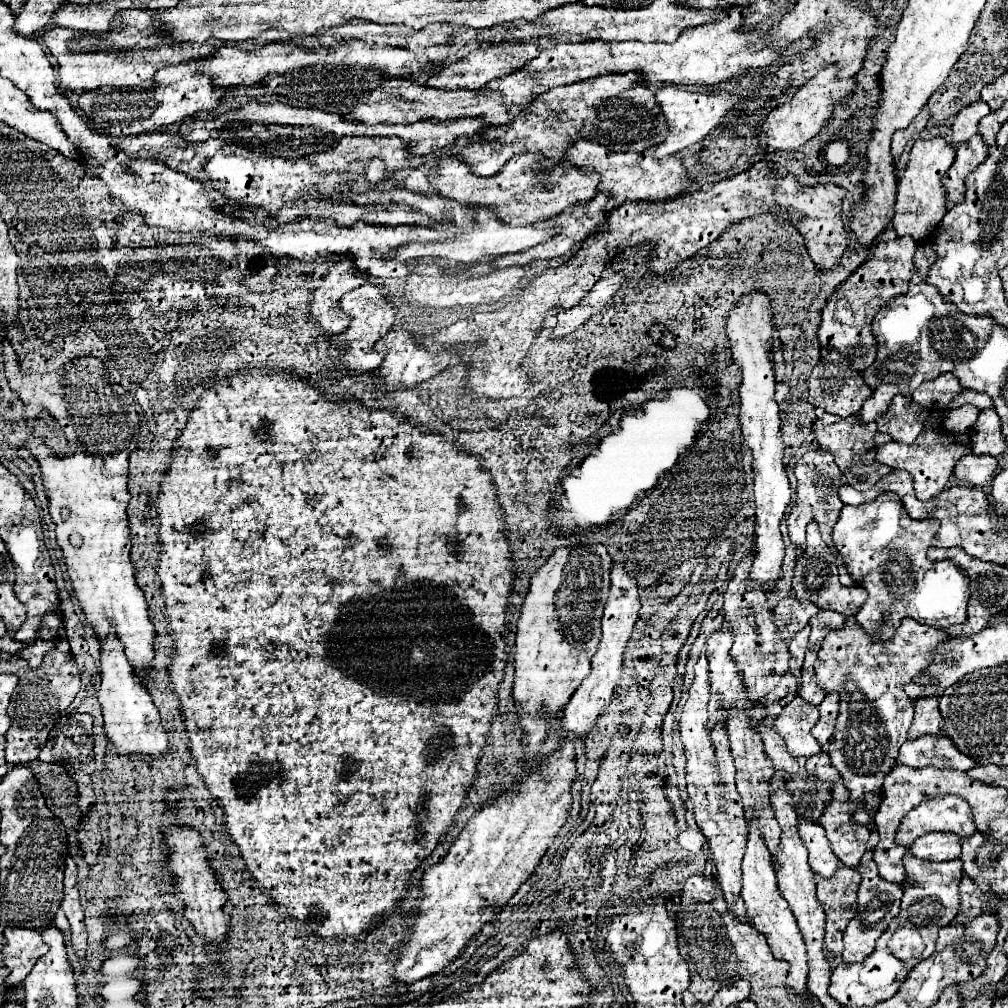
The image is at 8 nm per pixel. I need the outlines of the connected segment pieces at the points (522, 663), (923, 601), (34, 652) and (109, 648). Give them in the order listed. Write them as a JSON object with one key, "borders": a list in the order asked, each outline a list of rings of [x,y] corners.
{"borders":[[[[581,542],[577,546],[555,548],[549,560],[531,576],[531,586],[525,596],[521,618],[517,624],[517,652],[515,652],[515,686],[513,698],[519,712],[519,728],[523,728],[523,744],[527,746],[523,762],[531,762],[547,734],[547,718],[561,718],[563,708],[583,678],[589,676],[591,658],[601,636],[603,600],[609,588],[609,570],[613,558],[601,542]]],[[[885,492],[875,502],[861,506],[845,506],[841,510],[841,518],[833,528],[833,544],[843,556],[851,580],[869,592],[869,598],[855,614],[855,622],[865,632],[875,634],[877,640],[891,640],[903,618],[913,618],[919,624],[935,628],[949,628],[967,620],[965,608],[971,590],[969,584],[965,584],[965,578],[959,578],[961,570],[951,562],[931,562],[927,558],[927,548],[931,546],[937,530],[939,520],[911,520],[903,504],[899,504],[899,498],[891,492]]],[[[37,638],[37,640],[35,640],[35,644],[31,644],[31,646],[23,648],[23,650],[19,652],[19,656],[21,656],[21,658],[25,658],[31,666],[39,666],[39,664],[41,664],[41,660],[43,660],[43,654],[45,654],[47,650],[51,650],[51,648],[55,648],[55,644],[51,644],[51,642],[47,642],[47,640]]],[[[115,630],[101,642],[101,688],[97,692],[105,718],[105,734],[119,752],[139,754],[145,760],[153,760],[167,748],[167,734],[159,722],[159,710],[155,708],[147,688],[135,680],[133,668],[125,656],[123,644],[117,640]]]]}

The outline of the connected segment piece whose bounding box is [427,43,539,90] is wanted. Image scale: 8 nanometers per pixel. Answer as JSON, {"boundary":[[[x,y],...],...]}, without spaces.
{"boundary":[[[507,44],[505,48],[491,48],[491,50],[475,50],[463,60],[453,62],[451,66],[443,68],[439,74],[429,78],[429,86],[439,88],[439,90],[457,90],[457,88],[469,88],[469,90],[479,90],[483,88],[489,80],[493,78],[503,78],[509,76],[511,72],[517,72],[517,68],[523,68],[535,57],[539,55],[538,46],[535,44]]]}

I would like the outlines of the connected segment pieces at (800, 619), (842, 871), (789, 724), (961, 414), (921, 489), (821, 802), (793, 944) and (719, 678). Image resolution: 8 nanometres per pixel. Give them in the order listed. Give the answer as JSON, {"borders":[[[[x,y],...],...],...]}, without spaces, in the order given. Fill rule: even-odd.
{"borders":[[[[795,596],[783,598],[779,606],[775,608],[775,624],[777,624],[779,634],[789,642],[795,636],[795,632],[805,628],[811,616],[815,616],[817,612],[819,608],[813,606],[809,600],[799,602]]],[[[847,866],[839,868],[831,878],[819,874],[813,876],[817,886],[817,898],[825,910],[825,942],[823,948],[831,956],[841,956],[843,952],[843,932],[849,920],[857,914],[857,890],[861,876],[857,870]]],[[[803,698],[791,700],[775,720],[775,730],[785,740],[789,752],[795,758],[813,756],[821,752],[821,744],[811,734],[815,722],[817,722],[817,708],[807,704]]],[[[973,404],[951,408],[943,418],[943,428],[949,432],[967,432],[971,424],[975,424],[977,416],[979,416],[979,408],[975,408]]],[[[923,430],[913,444],[899,444],[899,442],[887,442],[877,448],[877,460],[891,466],[891,468],[901,468],[907,470],[913,478],[915,486],[915,496],[919,500],[929,500],[937,496],[943,488],[945,482],[949,480],[957,460],[967,454],[967,448],[963,444],[957,444],[951,434],[945,434],[943,430]]],[[[805,758],[799,760],[799,772],[787,782],[787,790],[793,796],[793,806],[797,810],[797,816],[801,820],[817,824],[825,806],[833,798],[833,784],[829,782],[817,782],[815,774],[809,774],[805,770]]],[[[757,820],[751,822],[749,826],[749,836],[747,836],[747,848],[745,848],[745,858],[743,858],[743,890],[741,896],[747,906],[749,920],[755,924],[755,928],[767,938],[769,948],[773,950],[775,958],[785,960],[789,964],[789,974],[787,974],[787,990],[797,996],[809,996],[807,990],[807,956],[805,956],[805,944],[803,938],[799,936],[799,928],[795,924],[793,912],[789,910],[787,902],[777,890],[777,880],[773,872],[773,862],[769,856],[769,850],[763,844],[761,832],[757,828]]],[[[723,628],[709,636],[707,640],[707,660],[709,660],[709,724],[711,728],[717,722],[727,724],[729,710],[743,710],[747,702],[747,694],[741,688],[743,680],[739,680],[739,672],[729,654],[733,646],[733,634],[729,628]]]]}

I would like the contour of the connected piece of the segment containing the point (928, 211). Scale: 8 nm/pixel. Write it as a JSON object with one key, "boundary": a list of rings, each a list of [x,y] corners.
{"boundary":[[[935,136],[931,140],[917,140],[911,154],[905,172],[899,178],[897,187],[897,204],[895,204],[895,232],[898,237],[911,236],[917,242],[927,240],[943,214],[947,212],[945,202],[947,196],[941,186],[941,176],[951,168],[955,160],[955,148],[945,140],[945,136]]]}

